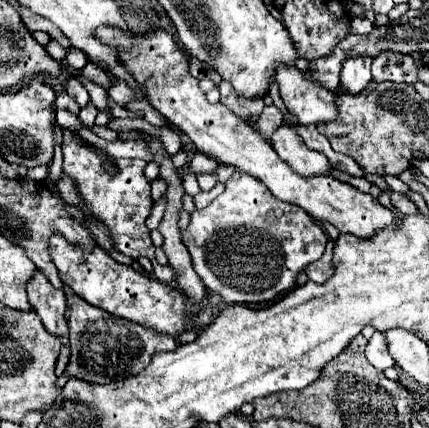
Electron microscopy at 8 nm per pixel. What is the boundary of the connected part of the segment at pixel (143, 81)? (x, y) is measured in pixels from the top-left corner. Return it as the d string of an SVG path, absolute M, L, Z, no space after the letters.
M101 25L95 31L95 37L99 37L105 45L113 45L113 49L117 51L119 63L133 75L133 79L145 93L151 107L157 109L175 127L179 127L201 153L213 157L219 163L237 167L239 171L249 173L255 179L263 181L265 187L277 199L299 205L313 219L329 221L341 233L351 233L363 239L373 237L377 231L393 225L393 221L397 219L397 213L385 209L375 197L371 197L369 193L361 193L359 189L331 175L315 175L315 177L297 175L275 153L273 145L259 131L251 129L247 121L243 121L241 117L235 117L225 105L211 105L205 93L201 91L199 81L189 75L187 57L179 51L179 47L175 45L173 37L167 31L155 29L147 35L131 37L119 27Z

